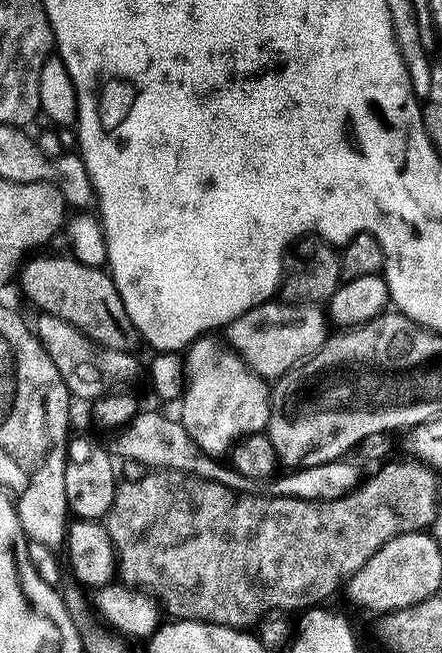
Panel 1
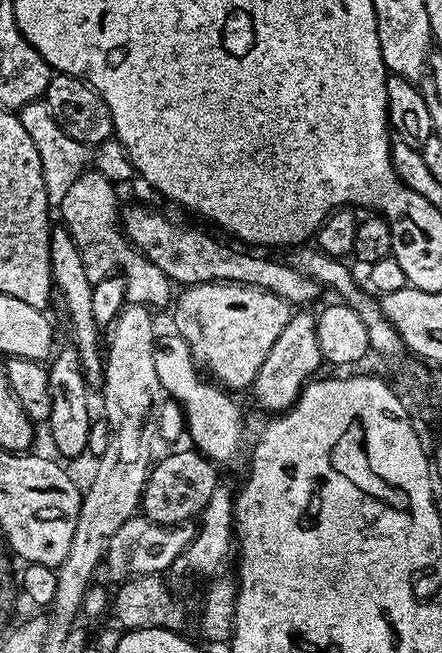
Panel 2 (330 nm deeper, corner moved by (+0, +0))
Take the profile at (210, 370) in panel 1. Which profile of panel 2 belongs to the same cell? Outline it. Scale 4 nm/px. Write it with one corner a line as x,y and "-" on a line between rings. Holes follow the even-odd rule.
194,284
185,287
181,292
184,293
180,297
175,297
174,307
171,309
172,320
176,323
175,335
184,339
190,354
213,376
209,377
217,385
228,390
251,389
258,370
262,370
262,362
266,362
266,354
270,354
278,334
282,334
286,322
290,322
294,311
293,305
278,298
278,294
249,284

